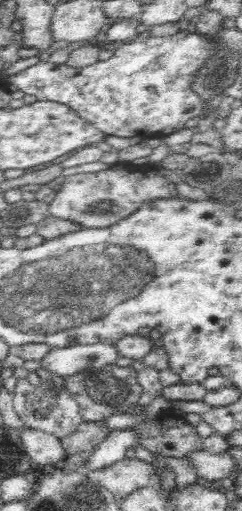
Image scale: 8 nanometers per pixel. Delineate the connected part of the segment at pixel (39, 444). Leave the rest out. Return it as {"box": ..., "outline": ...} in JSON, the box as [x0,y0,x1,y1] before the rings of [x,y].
{"box":[19,427,67,467],"outline":[[[25,427],[20,430],[19,437],[33,467],[50,463],[60,465],[67,457],[61,440],[43,430]]]}

